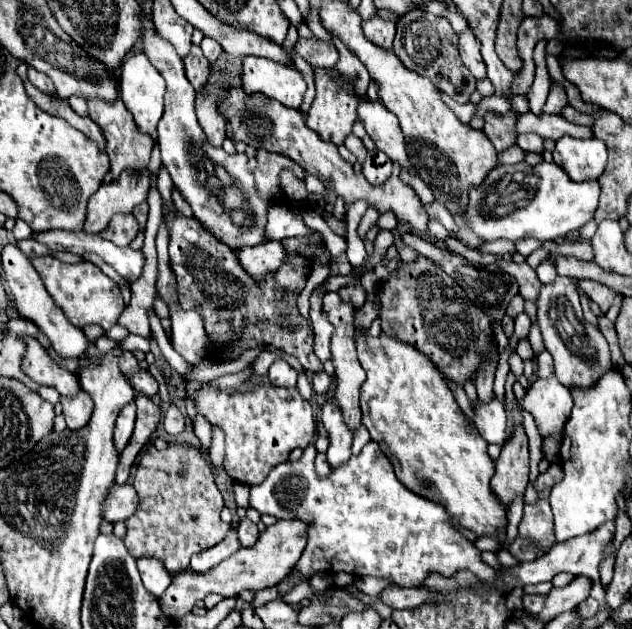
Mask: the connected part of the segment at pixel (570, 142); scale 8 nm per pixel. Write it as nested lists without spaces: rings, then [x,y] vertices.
[[[561,137],[553,151],[553,159],[573,181],[599,179],[607,165],[607,145],[595,137]]]

